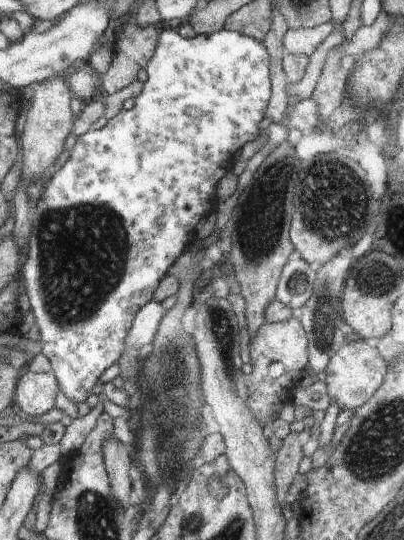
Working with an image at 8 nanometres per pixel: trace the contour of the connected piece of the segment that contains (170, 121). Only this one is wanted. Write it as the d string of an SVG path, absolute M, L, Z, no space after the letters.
M165 28L161 30L158 35L157 47L155 48L154 54L144 67L147 70L148 78L143 84L141 93L134 99L134 107L130 110L122 109L117 115L115 115L115 117L113 117L113 119L108 120L107 124L103 128L98 130L89 130L87 133L80 135L77 142L72 147L70 157L66 161L65 165L63 165L58 172L55 172L52 178L45 183L42 193L43 197L41 197L41 199L37 201L37 205L35 205L32 228L30 229L30 236L28 239L27 261L25 261L25 264L21 265L19 276L21 277L22 290L27 294L30 309L33 311L33 315L35 317L34 323L36 323L37 327L39 327L42 354L50 361L52 372L56 375L60 390L65 394L65 396L67 396L67 399L70 399L74 403L85 401L85 399L87 399L89 389L91 389L91 387L99 381L99 377L103 375L103 371L105 371L105 369L109 369L113 363L118 363L121 355L124 354L125 337L127 337L127 333L129 333L131 323L133 323L133 319L135 319L135 314L139 311L139 309L141 309L141 307L147 305L147 303L154 298L154 291L158 288L158 283L166 275L167 269L169 269L169 267L177 261L179 255L187 251L189 245L191 245L196 239L195 225L197 225L203 217L206 217L212 213L213 210L215 210L215 206L217 204L217 184L221 181L221 179L223 179L223 177L225 177L225 175L227 175L227 173L231 171L231 169L233 169L236 155L235 152L241 150L243 145L245 145L248 141L255 141L255 139L260 136L261 129L264 126L263 119L265 117L265 109L267 109L269 97L271 97L271 80L269 80L269 75L271 75L271 73L269 72L269 59L269 55L267 54L267 50L265 49L263 43L237 32L221 30L214 34L206 36L197 35L193 39L186 39L179 35L178 29L171 30Z

